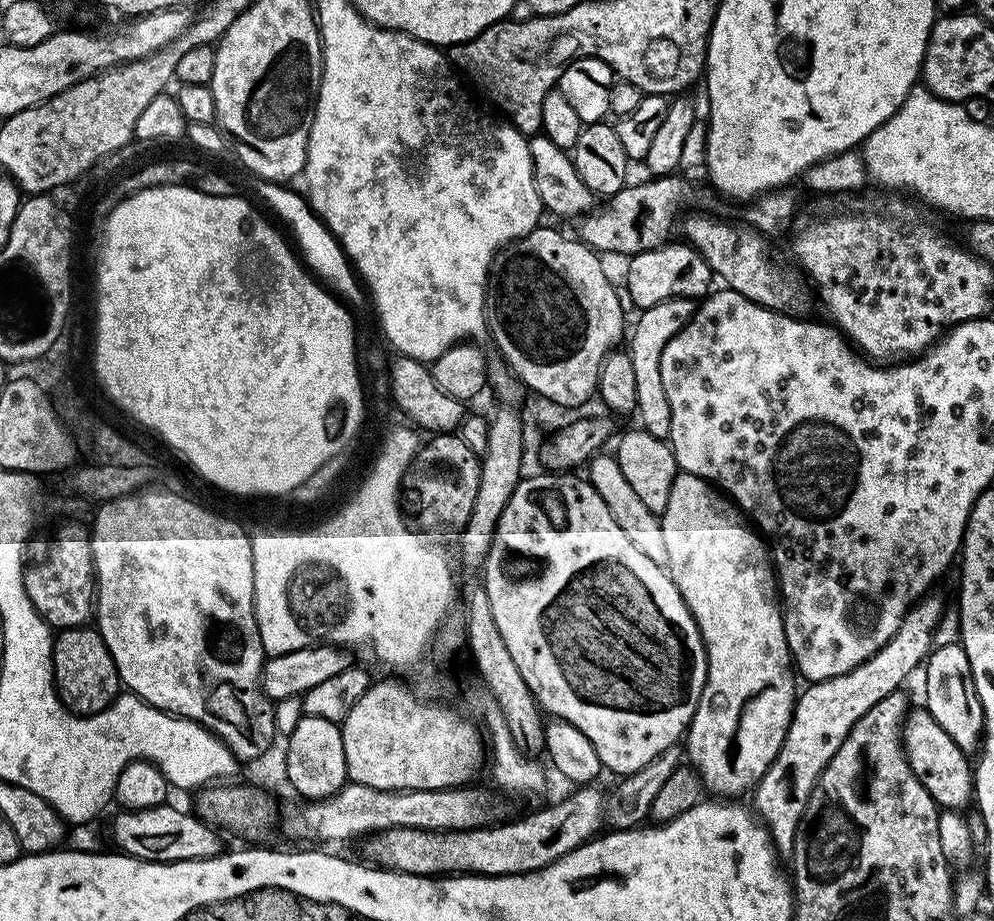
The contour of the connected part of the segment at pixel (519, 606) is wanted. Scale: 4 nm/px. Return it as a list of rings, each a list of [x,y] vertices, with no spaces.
[[[576,474],[544,475],[548,476],[521,479],[506,510],[502,510],[498,530],[492,533],[492,545],[488,547],[488,554],[482,560],[482,583],[490,598],[490,610],[494,610],[494,622],[498,622],[498,630],[506,642],[506,650],[510,650],[514,663],[518,665],[518,671],[522,673],[522,679],[526,686],[530,686],[533,699],[549,717],[565,720],[570,726],[582,730],[582,734],[590,738],[601,765],[607,771],[609,768],[610,771],[617,772],[617,777],[628,777],[653,762],[668,746],[677,743],[687,733],[704,683],[708,680],[708,651],[704,648],[704,640],[696,628],[696,622],[672,577],[663,567],[646,558],[626,538],[625,531],[618,526],[607,509],[606,502],[589,481],[584,478],[579,480]]]

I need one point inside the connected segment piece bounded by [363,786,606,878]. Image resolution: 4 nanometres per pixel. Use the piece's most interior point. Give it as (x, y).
(528, 845)

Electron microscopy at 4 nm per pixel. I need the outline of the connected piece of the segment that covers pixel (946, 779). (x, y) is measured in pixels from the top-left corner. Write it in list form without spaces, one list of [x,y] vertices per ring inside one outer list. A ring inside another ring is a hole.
[[[924,706],[913,707],[905,720],[904,752],[914,774],[939,807],[958,810],[958,807],[964,805],[966,801],[971,801],[974,794],[974,770],[971,759],[942,730]]]

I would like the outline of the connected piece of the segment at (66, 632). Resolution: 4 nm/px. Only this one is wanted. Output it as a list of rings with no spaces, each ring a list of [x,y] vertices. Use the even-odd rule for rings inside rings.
[[[95,627],[65,628],[52,641],[52,677],[56,680],[56,693],[69,712],[75,712],[77,716],[91,716],[108,708],[121,695],[122,685],[120,675],[116,669],[114,658],[108,652],[106,642],[101,638]]]

